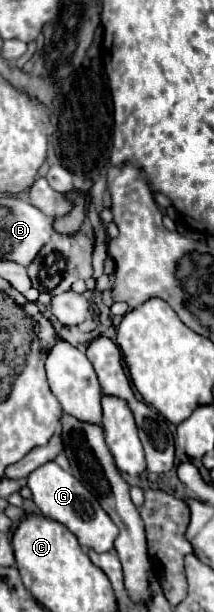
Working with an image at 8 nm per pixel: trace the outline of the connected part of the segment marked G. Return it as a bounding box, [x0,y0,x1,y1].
[27,462,119,552]

